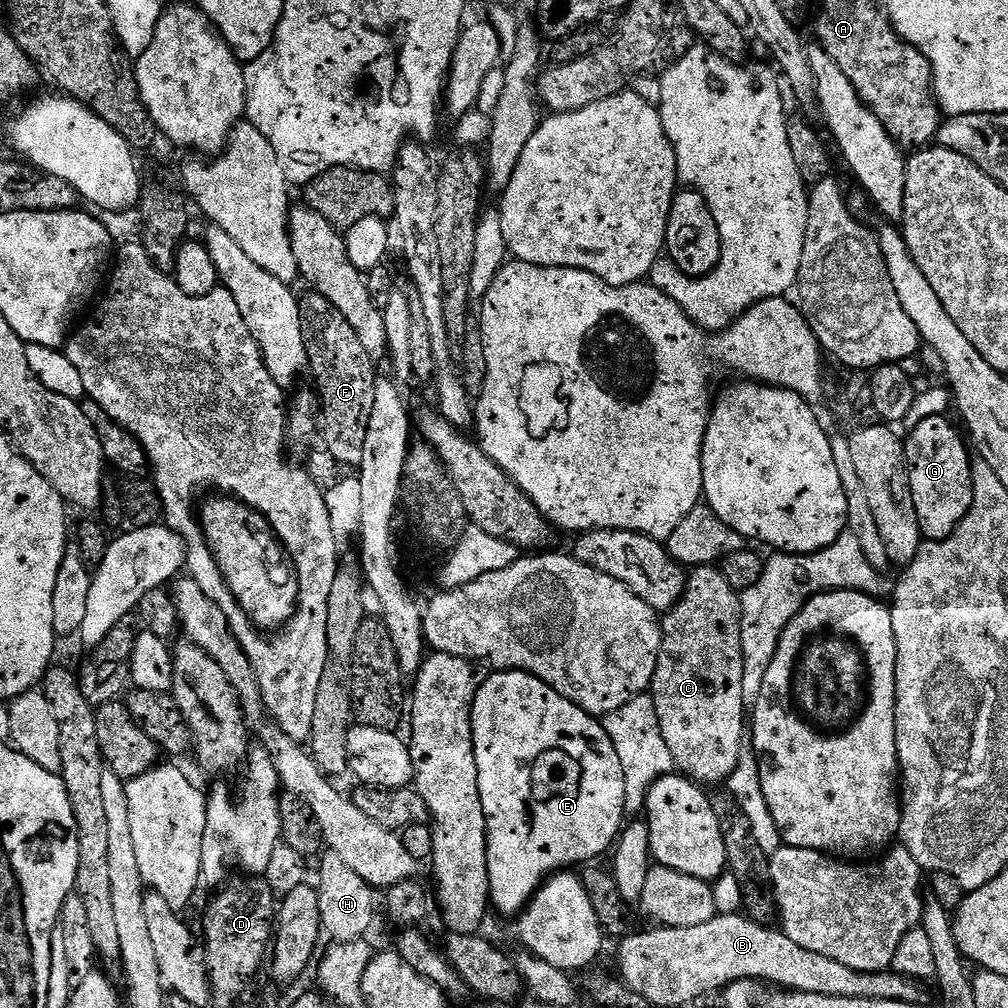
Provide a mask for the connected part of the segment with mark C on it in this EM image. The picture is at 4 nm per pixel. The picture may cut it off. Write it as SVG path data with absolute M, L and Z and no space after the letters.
M700 566L696 572L687 577L684 585L684 593L680 601L673 606L671 612L667 613L662 620L662 642L660 643L660 653L658 662L654 670L650 695L654 702L654 710L658 710L658 726L662 726L662 738L666 738L666 747L670 750L670 758L674 758L676 768L689 780L700 786L708 784L723 785L734 774L734 766L738 764L740 747L746 738L746 705L743 700L743 686L746 681L743 678L743 650L744 637L740 629L740 596L726 582L726 578L720 573L719 567Z

